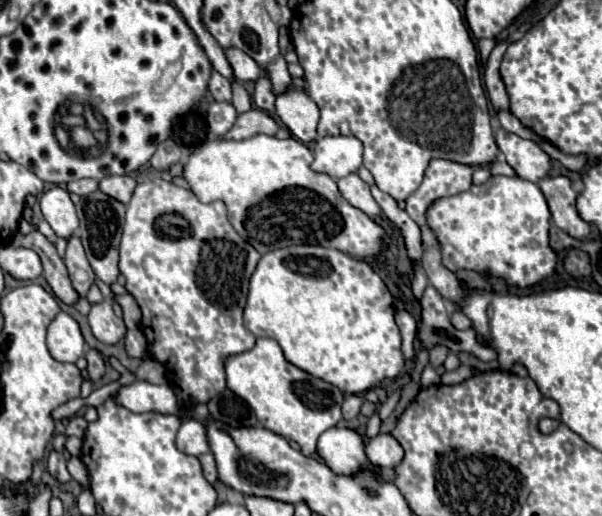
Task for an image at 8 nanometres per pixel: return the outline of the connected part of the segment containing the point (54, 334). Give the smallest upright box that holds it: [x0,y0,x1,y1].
[47,312,85,362]

